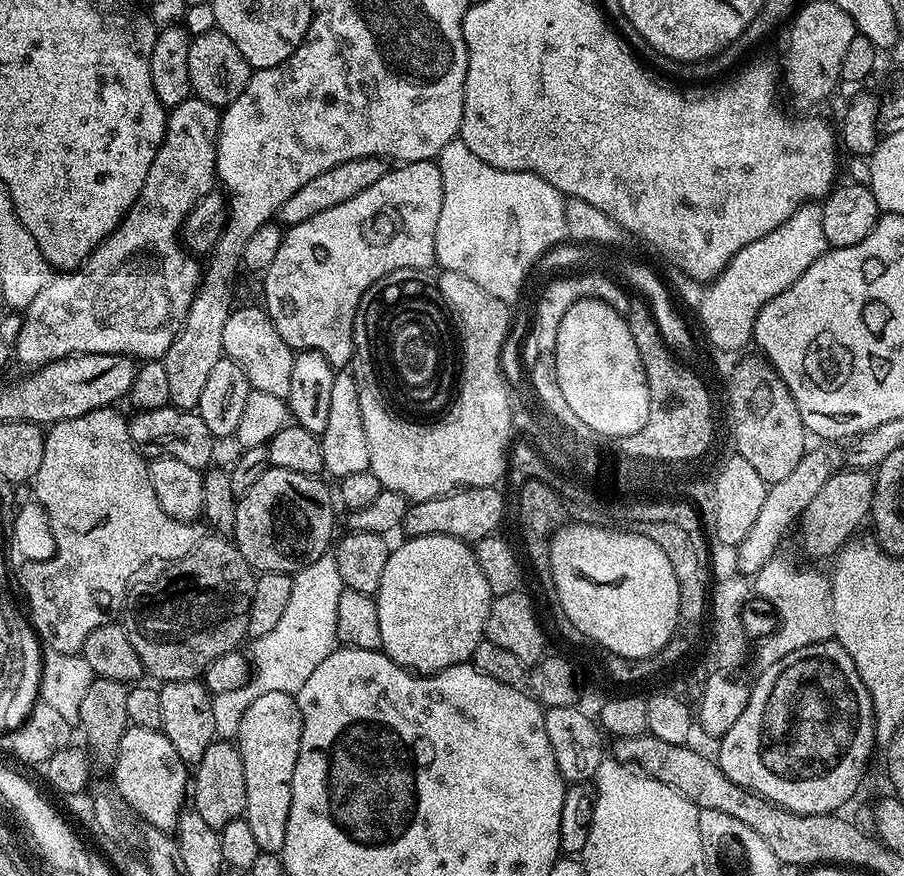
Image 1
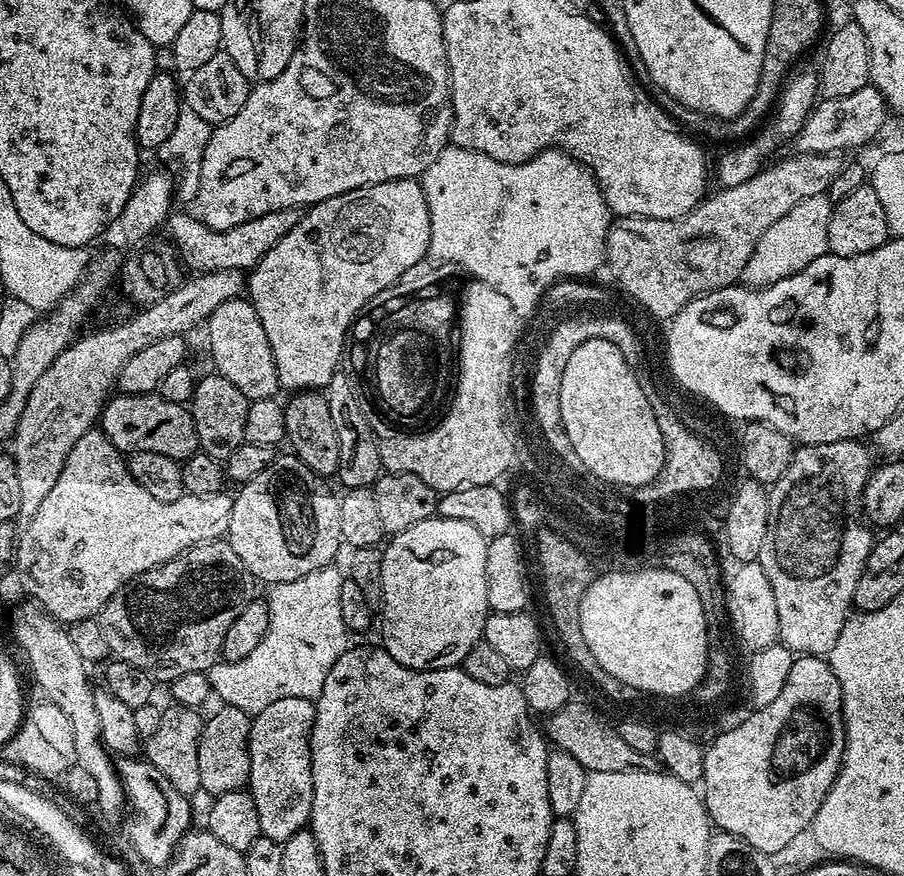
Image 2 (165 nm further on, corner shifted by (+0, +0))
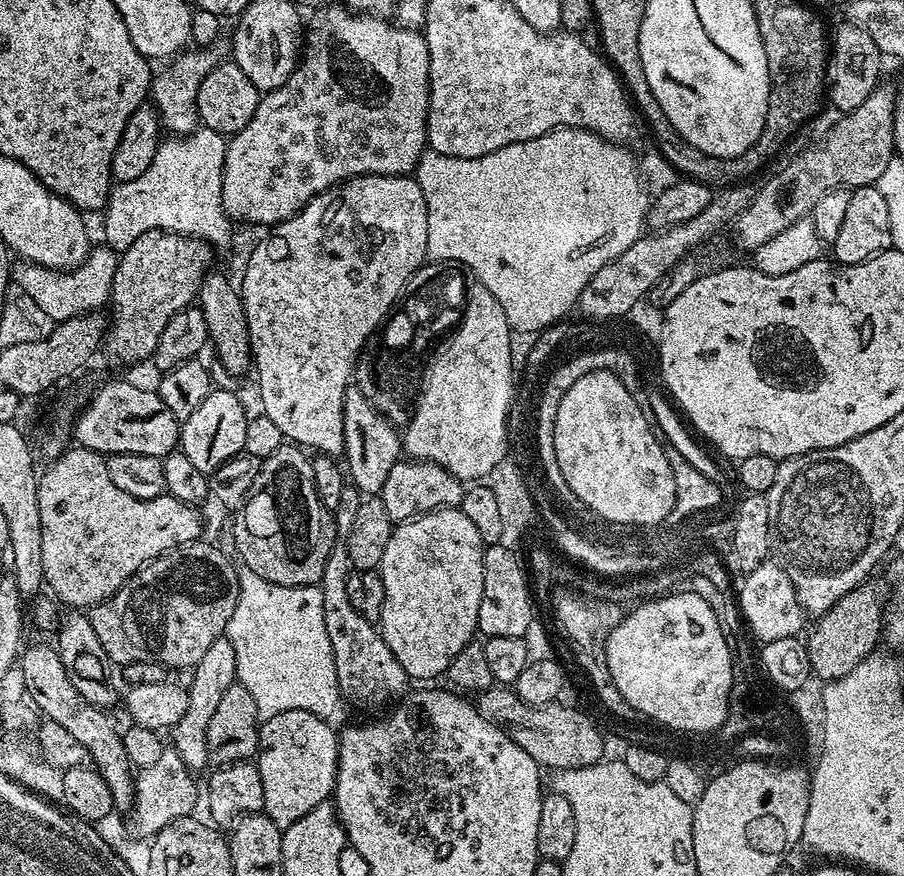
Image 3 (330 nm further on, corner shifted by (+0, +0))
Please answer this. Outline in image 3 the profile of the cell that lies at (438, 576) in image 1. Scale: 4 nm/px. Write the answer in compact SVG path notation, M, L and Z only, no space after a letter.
M440 508L436 512L427 512L424 516L418 516L414 520L405 520L397 523L392 529L390 542L386 542L386 554L382 554L382 562L378 569L384 583L384 604L378 610L378 627L380 636L390 646L394 658L402 666L402 670L416 682L432 682L435 676L443 677L448 671L450 662L454 662L454 654L462 650L462 646L473 643L478 632L478 606L482 606L482 558L484 557L485 543L478 534L478 529L471 524L470 518L459 508Z

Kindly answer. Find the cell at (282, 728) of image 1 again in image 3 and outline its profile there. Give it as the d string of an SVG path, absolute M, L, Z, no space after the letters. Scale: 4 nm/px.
M286 710L282 714L267 717L260 725L260 746L258 767L262 778L264 795L263 815L269 816L281 830L289 828L302 814L310 814L314 806L325 803L333 795L336 786L336 767L338 766L337 729L332 729L327 719L306 710Z

